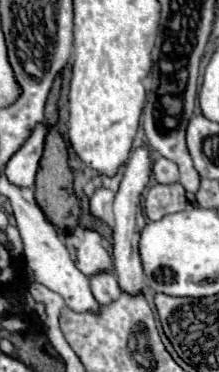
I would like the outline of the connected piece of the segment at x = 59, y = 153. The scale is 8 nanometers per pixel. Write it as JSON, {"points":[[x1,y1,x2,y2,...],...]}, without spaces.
{"points":[[57,78,53,82,53,88,51,88,51,94,47,98,47,106,45,106,45,124,49,128,47,132,47,138,45,138,45,152,43,152,43,158,41,158,41,164,39,164,39,172,37,172,37,190,35,190,35,198,37,198,37,204,43,208,45,216,57,224,59,228,67,230,67,228,73,228,77,226,77,220,79,220,79,200,73,192,73,170,69,168,69,150,67,150,67,144,63,140,63,136,59,134,59,126,57,126,57,120,59,120,59,90,61,90,61,78]]}

